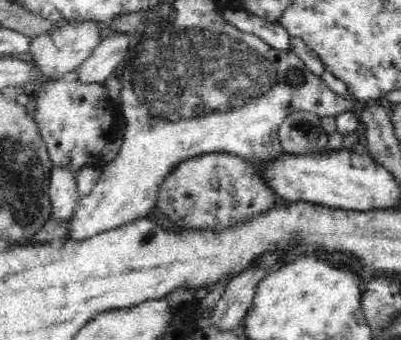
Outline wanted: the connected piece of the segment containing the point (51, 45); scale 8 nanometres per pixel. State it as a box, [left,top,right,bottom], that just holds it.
[28,21,101,80]

